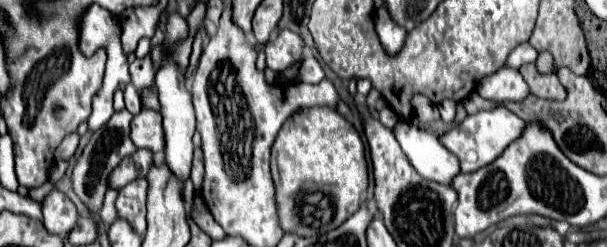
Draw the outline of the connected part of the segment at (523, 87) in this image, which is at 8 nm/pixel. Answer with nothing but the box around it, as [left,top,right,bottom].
[477,65,530,101]

